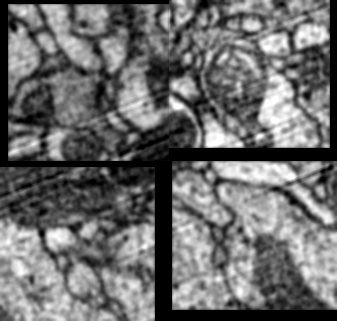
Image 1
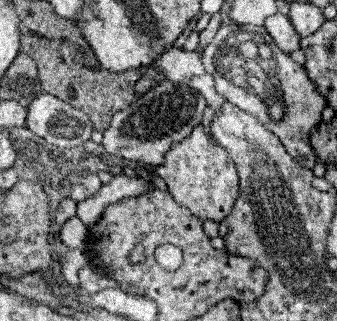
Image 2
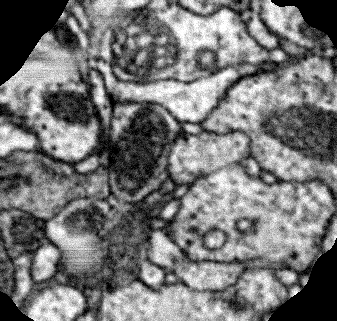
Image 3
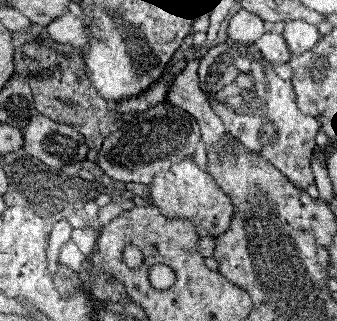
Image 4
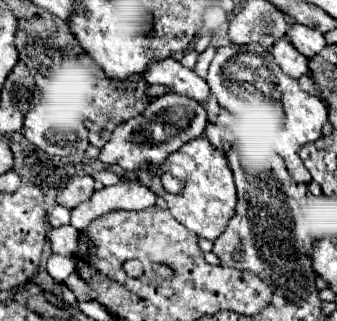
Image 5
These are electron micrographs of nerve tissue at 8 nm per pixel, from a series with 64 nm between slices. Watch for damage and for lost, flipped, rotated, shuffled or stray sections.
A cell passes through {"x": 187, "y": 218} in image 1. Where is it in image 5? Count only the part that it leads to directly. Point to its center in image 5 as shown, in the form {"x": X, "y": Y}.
{"x": 151, "y": 306}

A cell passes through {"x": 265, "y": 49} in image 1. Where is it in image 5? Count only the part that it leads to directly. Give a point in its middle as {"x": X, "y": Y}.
{"x": 292, "y": 62}

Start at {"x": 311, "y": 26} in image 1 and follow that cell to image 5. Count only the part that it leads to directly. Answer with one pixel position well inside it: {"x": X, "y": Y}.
{"x": 307, "y": 41}

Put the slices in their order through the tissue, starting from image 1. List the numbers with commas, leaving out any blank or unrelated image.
1, 3, 4, 2, 5

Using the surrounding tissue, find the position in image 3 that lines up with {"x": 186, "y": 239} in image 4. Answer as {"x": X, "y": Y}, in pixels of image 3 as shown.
{"x": 235, "y": 185}

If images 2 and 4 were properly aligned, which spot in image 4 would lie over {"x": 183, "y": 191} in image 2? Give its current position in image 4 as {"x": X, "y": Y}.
{"x": 177, "y": 214}

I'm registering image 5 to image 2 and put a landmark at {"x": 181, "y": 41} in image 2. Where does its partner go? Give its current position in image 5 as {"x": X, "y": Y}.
{"x": 184, "y": 54}

